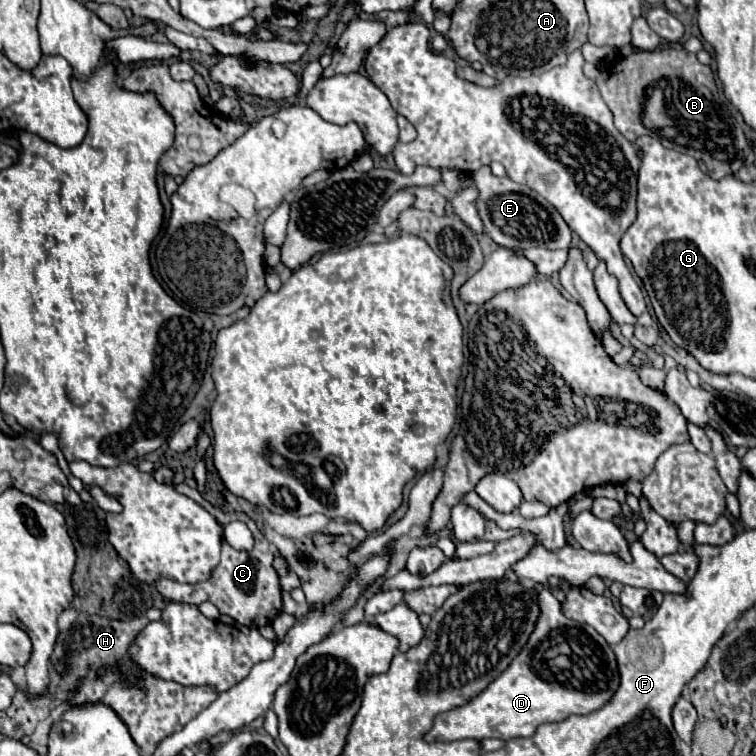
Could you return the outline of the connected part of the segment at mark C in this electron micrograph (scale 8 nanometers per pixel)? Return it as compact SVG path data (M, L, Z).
M179 483L175 485L175 489L191 499L195 499L197 503L201 503L211 515L217 517L217 521L223 521L223 523L229 523L229 521L243 521L253 537L255 537L255 545L251 551L235 551L231 545L223 543L223 553L221 553L221 563L213 569L211 577L203 583L175 583L173 579L157 579L155 581L155 587L157 591L167 597L169 601L185 601L185 603L203 603L203 601L211 601L223 615L229 615L233 617L237 623L241 625L247 625L247 627L263 627L263 625L269 625L279 613L281 613L281 587L279 587L279 577L277 573L273 571L273 553L269 549L269 541L265 539L265 535L257 529L257 525L245 515L245 513L239 513L239 511L223 511L221 507L215 507L211 505L207 499L203 499L199 495L197 489L189 487L187 483Z

